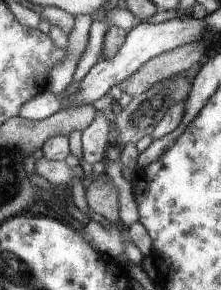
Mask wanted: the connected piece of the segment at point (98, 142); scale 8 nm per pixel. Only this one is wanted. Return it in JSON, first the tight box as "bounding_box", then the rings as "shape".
{"bounding_box":[82,111,111,165],"shape":[[[97,111],[94,121],[82,132],[83,159],[94,165],[104,160],[104,149],[109,143],[111,121],[106,117],[106,111]]]}

